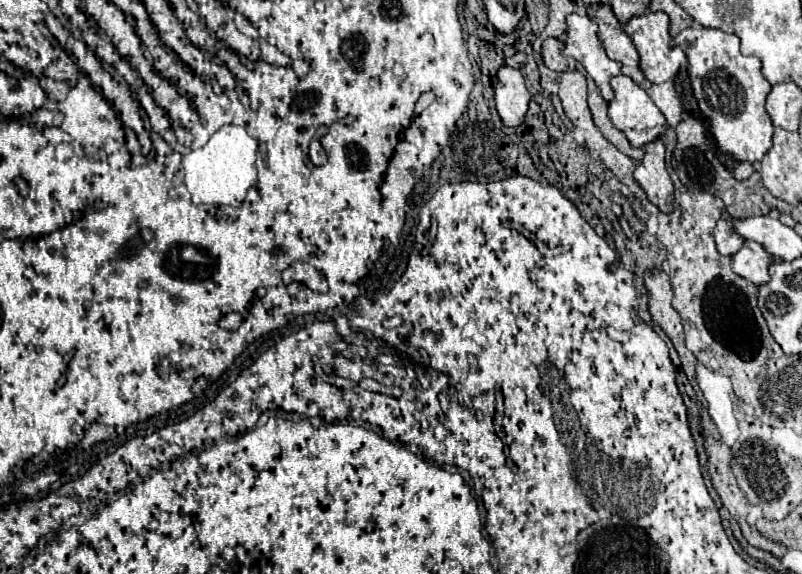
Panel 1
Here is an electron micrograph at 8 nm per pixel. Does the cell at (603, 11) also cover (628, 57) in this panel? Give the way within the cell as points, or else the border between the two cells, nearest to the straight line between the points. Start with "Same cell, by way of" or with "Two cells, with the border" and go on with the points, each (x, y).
Same cell, by way of (614, 28)

